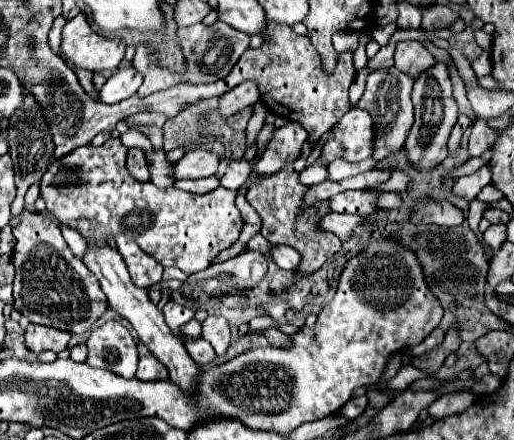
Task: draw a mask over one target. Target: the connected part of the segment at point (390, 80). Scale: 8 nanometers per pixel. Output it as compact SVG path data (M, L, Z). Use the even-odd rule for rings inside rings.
M383 68L383 70L377 70L369 76L367 80L367 88L365 88L365 94L361 96L359 100L359 108L361 110L367 110L373 118L373 130L375 130L375 142L373 142L373 158L377 162L389 158L391 154L399 152L407 140L407 132L411 130L411 124L413 124L413 102L411 102L411 86L413 86L413 80L399 72L397 68Z

